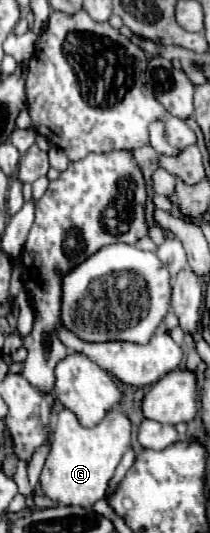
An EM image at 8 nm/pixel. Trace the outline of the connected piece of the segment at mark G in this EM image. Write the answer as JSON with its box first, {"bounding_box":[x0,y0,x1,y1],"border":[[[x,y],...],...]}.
{"bounding_box":[39,407,131,509],"border":[[[117,407],[111,409],[105,415],[105,419],[91,429],[79,425],[73,411],[63,409],[55,419],[51,453],[45,461],[39,479],[43,493],[49,499],[57,501],[59,505],[79,505],[91,509],[95,501],[105,497],[115,467],[119,465],[123,453],[129,447],[129,439],[131,439],[131,421]]]}

